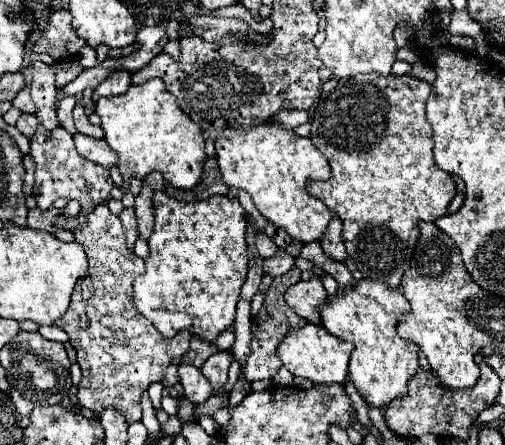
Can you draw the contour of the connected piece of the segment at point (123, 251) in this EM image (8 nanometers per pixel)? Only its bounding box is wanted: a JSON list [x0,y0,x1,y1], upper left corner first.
[56,205,192,423]

